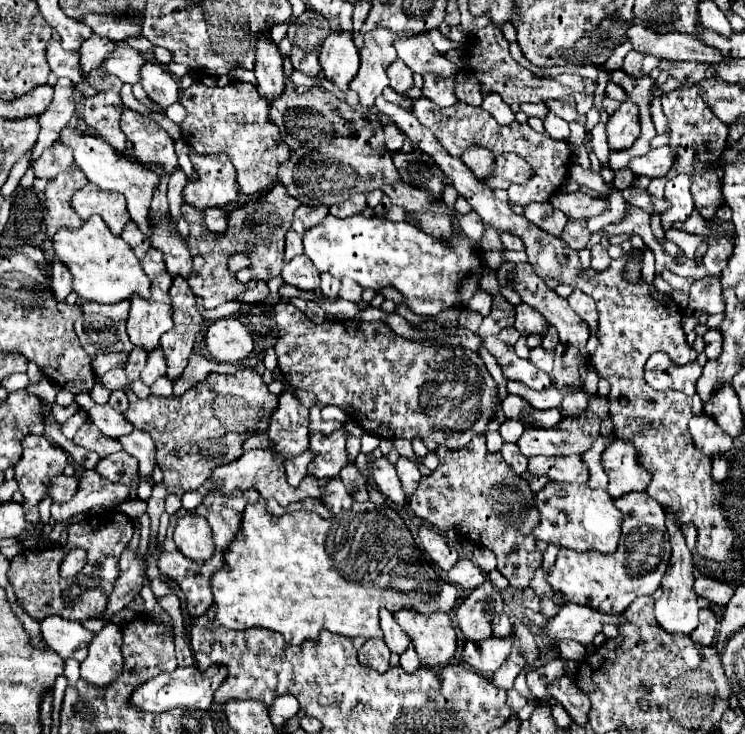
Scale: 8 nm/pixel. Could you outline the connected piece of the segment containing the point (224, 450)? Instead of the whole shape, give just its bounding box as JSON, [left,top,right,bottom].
[125,368,277,555]

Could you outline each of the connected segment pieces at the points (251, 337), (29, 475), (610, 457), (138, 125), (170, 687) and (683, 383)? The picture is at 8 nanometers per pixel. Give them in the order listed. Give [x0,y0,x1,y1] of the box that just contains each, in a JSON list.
[[205,318,255,362],[15,436,67,524],[603,438,651,498],[121,108,179,174],[131,666,227,712],[645,352,701,396]]

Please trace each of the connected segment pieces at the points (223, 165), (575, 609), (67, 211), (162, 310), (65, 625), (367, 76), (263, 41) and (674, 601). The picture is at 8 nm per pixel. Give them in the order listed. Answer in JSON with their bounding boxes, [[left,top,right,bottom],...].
[[185,154,239,210],[545,602,625,646],[43,172,87,238],[127,248,173,352],[41,616,93,662],[351,28,413,106],[255,34,285,102],[655,510,699,634]]

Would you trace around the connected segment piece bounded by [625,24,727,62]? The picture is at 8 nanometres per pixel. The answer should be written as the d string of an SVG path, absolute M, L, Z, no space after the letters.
M643 24L631 26L625 34L629 36L633 50L641 54L653 54L665 60L695 60L695 62L727 60L727 56L723 56L719 50L705 46L691 34L679 34L679 32L659 34Z

